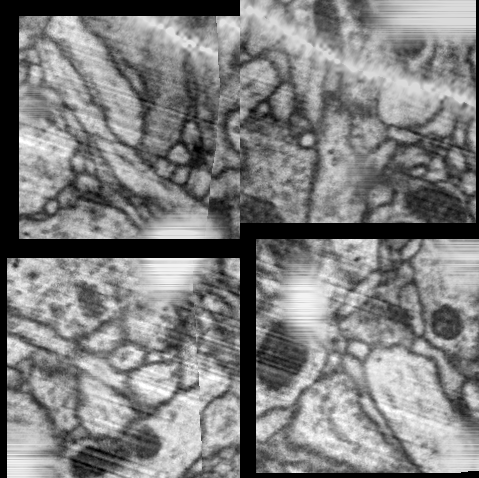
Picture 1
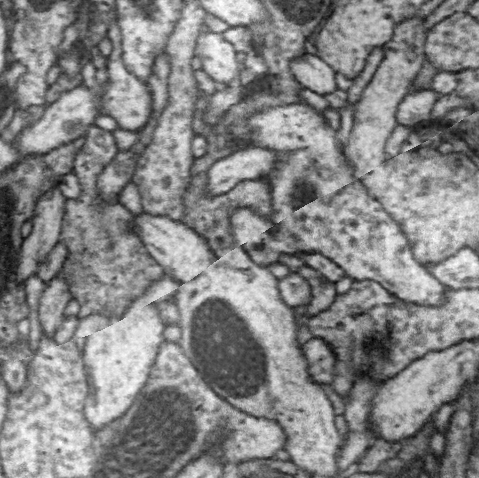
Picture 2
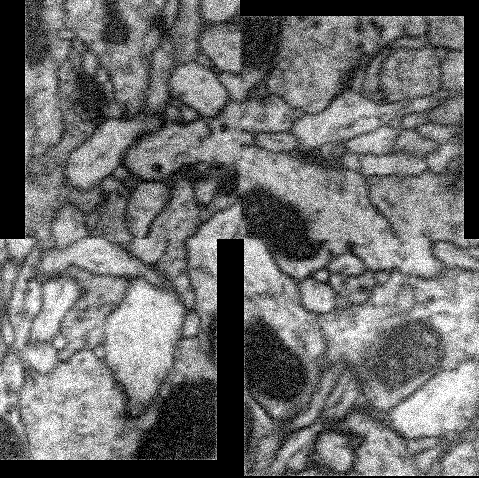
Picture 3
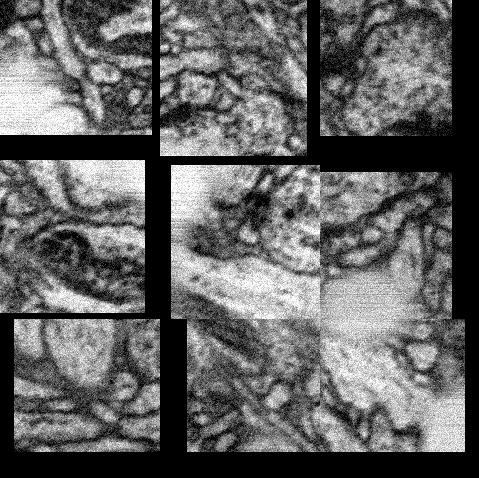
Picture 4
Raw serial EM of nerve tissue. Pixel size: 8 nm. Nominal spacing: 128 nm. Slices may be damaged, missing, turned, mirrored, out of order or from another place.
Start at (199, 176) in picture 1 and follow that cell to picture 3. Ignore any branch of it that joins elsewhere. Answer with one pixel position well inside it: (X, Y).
(272, 115)

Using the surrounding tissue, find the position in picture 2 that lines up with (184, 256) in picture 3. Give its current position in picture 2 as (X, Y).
(212, 228)

